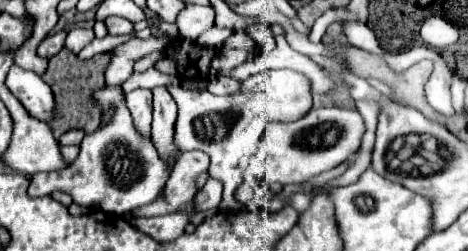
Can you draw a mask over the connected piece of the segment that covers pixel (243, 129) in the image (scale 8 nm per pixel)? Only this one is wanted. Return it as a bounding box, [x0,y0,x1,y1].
[167,77,312,211]

